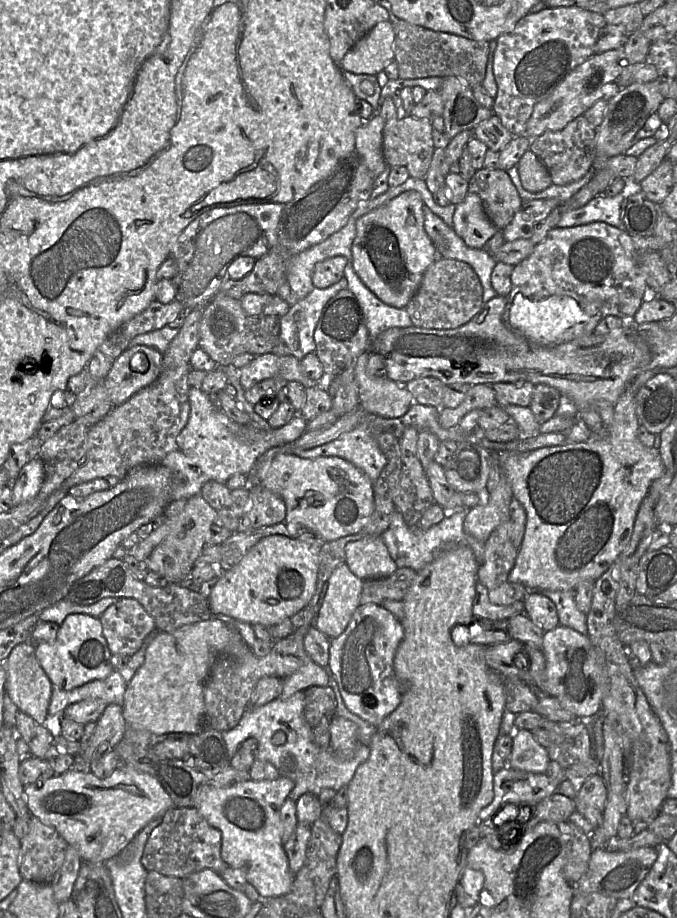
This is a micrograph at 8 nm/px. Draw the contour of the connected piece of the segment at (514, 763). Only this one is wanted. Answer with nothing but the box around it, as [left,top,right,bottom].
[508,730,551,773]

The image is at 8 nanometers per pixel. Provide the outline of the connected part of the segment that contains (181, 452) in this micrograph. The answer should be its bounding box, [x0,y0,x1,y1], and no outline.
[161,387,307,501]

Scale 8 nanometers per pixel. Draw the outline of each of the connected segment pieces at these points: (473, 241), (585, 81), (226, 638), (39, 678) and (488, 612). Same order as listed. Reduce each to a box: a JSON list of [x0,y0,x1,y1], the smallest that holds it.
[[453,192,500,249],[523,46,624,141],[122,618,251,735],[5,642,53,724],[472,581,525,621]]

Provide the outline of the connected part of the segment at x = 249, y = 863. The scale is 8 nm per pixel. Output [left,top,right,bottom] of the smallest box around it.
[194,775,294,900]

